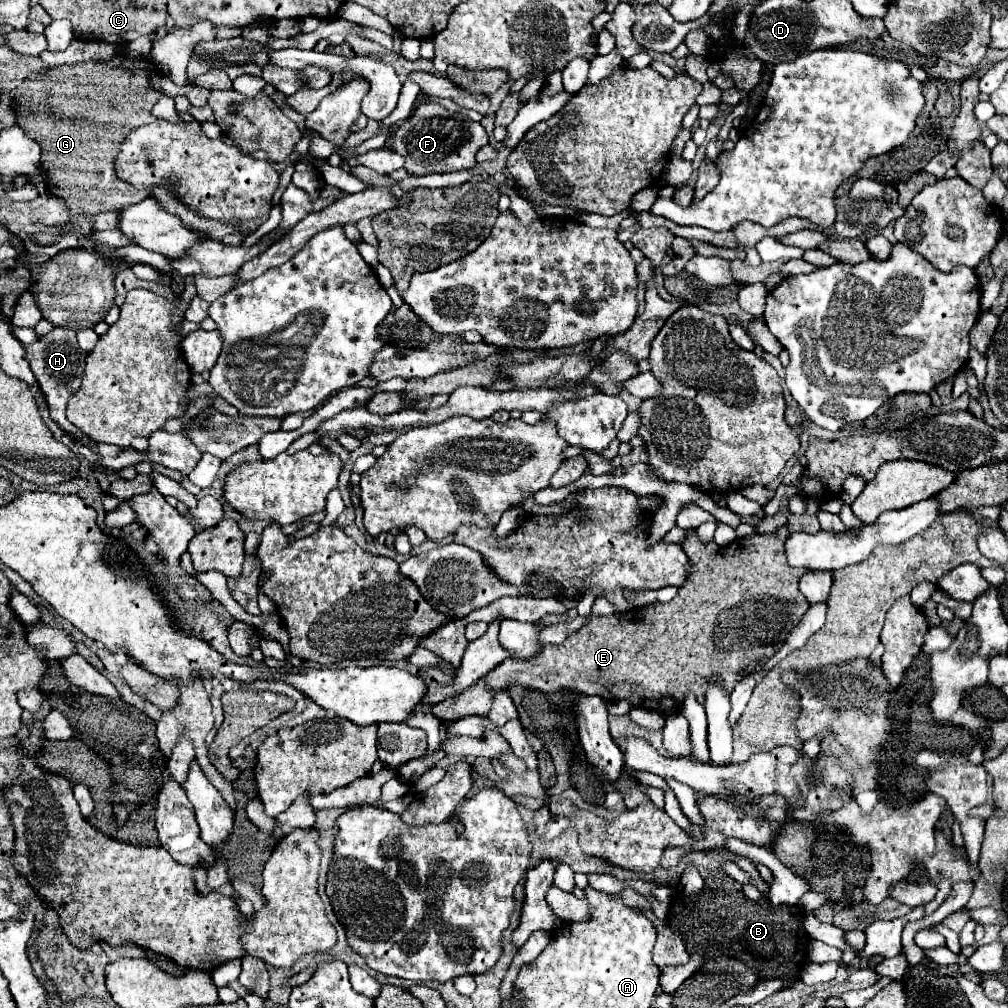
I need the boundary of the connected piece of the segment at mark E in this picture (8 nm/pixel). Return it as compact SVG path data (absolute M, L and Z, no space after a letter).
M686 532L680 546L684 546L684 552L692 564L692 574L672 602L592 618L580 630L570 634L564 644L548 644L540 650L540 656L532 656L532 660L504 660L472 688L440 704L434 704L430 712L438 720L448 724L470 714L486 716L492 708L492 692L506 690L510 682L520 682L522 686L542 692L570 688L584 694L596 694L608 702L626 698L632 706L656 710L660 714L678 712L686 692L694 692L698 702L704 702L704 688L712 674L722 676L728 692L732 692L738 678L742 678L746 672L752 672L754 668L758 668L760 662L778 652L790 626L796 626L810 608L810 604L798 590L798 580L806 572L806 568L792 568L786 562L784 540L776 538L774 534L742 536L728 546L718 546L716 542L704 544L696 532Z

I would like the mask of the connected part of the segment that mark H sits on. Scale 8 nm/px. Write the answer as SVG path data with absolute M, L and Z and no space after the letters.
M54 328L52 332L40 336L36 342L24 346L24 350L26 350L24 358L30 362L30 368L38 380L44 396L46 396L46 404L50 408L50 418L64 432L68 432L72 436L84 436L66 418L66 402L80 388L80 380L82 380L82 372L84 372L84 360L86 360L86 352L76 342L76 332L68 330L68 328Z

